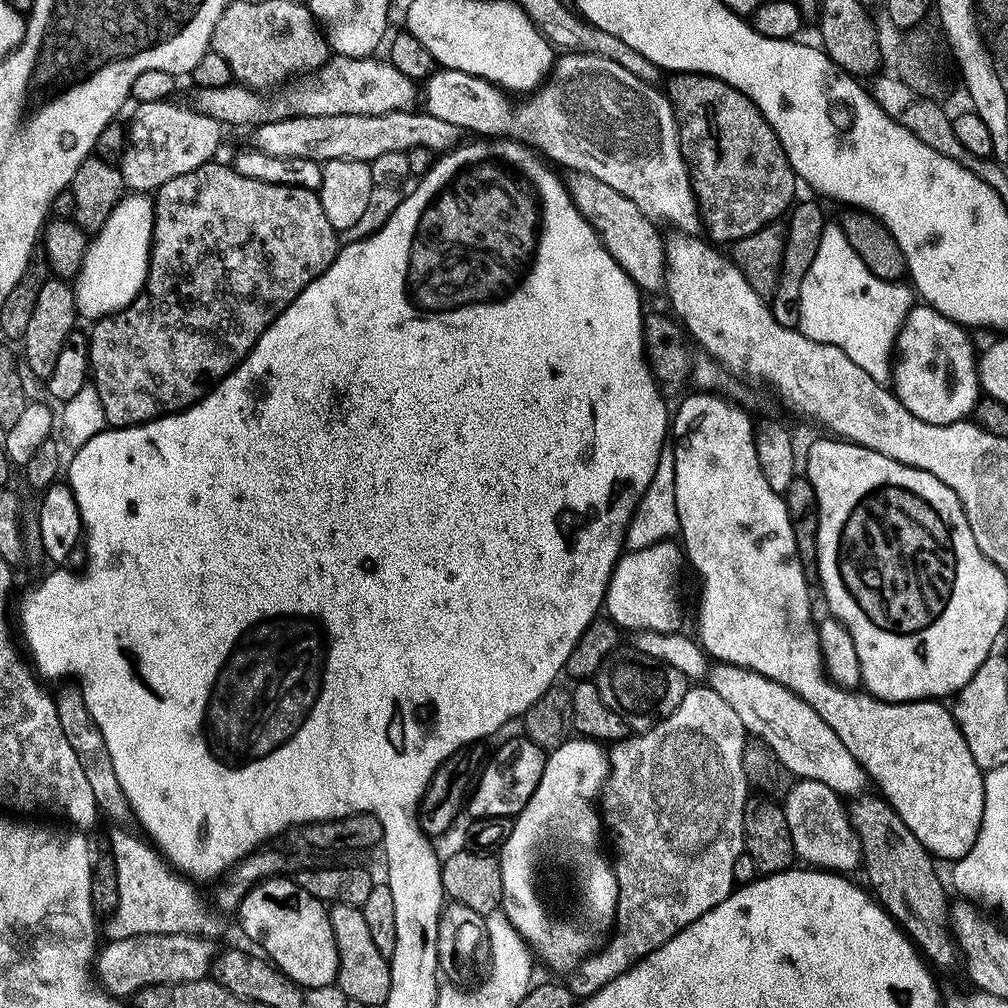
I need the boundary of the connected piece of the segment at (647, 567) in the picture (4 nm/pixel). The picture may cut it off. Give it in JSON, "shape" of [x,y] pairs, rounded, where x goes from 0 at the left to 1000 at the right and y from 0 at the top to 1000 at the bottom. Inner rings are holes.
{"shape":[[[670,535],[641,542],[641,546],[620,547],[609,562],[603,588],[599,590],[602,613],[624,628],[676,626],[679,603],[675,600],[675,559],[678,561],[680,556]]]}

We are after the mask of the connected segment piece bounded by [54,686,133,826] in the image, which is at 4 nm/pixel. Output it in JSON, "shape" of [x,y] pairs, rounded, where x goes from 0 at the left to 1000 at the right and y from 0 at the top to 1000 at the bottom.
{"shape":[[[78,682],[63,683],[60,688],[55,688],[56,707],[58,716],[62,716],[62,728],[65,728],[65,736],[69,736],[74,750],[81,760],[81,768],[85,768],[85,776],[89,779],[89,785],[93,788],[93,796],[100,811],[108,810],[112,818],[123,819],[126,813],[132,813],[131,801],[127,798],[125,788],[121,780],[117,780],[117,768],[113,768],[113,756],[109,756],[109,748],[105,744],[105,736],[101,728],[95,723],[95,717],[91,715],[89,704],[83,695],[83,689]]]}

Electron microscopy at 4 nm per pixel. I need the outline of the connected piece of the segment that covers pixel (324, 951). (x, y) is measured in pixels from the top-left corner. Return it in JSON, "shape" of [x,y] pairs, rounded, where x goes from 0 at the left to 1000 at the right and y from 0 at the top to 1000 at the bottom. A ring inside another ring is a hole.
{"shape":[[[272,869],[258,874],[239,892],[237,909],[239,923],[259,940],[255,941],[273,956],[280,966],[284,966],[293,976],[298,977],[299,981],[307,982],[332,977],[335,966],[335,940],[331,935],[326,902],[321,894],[304,887],[304,883],[297,881],[293,872]]]}

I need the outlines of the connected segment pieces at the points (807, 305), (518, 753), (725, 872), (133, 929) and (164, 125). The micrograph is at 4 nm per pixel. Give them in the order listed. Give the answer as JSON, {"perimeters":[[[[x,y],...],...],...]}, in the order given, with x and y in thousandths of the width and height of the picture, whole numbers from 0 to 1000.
{"perimeters":[[[[818,221],[815,228],[815,240],[812,240],[812,252],[808,252],[808,260],[804,260],[804,268],[800,268],[800,276],[796,276],[796,292],[794,293],[793,328],[808,339],[831,343],[843,359],[855,363],[863,375],[872,381],[880,382],[885,371],[885,354],[889,344],[889,333],[901,313],[901,307],[906,305],[907,290],[900,281],[876,278],[863,268],[851,256],[851,252],[843,244],[843,240],[835,236],[832,221]]],[[[520,728],[504,734],[492,747],[483,751],[462,798],[463,809],[471,812],[502,810],[510,812],[526,796],[526,788],[538,772],[542,746]]],[[[687,681],[684,682],[681,692],[677,692],[677,700],[673,700],[673,704],[669,704],[669,708],[665,708],[660,714],[654,714],[648,722],[642,722],[634,728],[624,729],[606,739],[603,746],[603,774],[599,778],[599,785],[593,798],[597,803],[597,817],[601,822],[602,832],[603,829],[607,832],[607,841],[611,844],[611,851],[609,849],[609,862],[613,877],[611,912],[609,924],[606,926],[608,929],[604,931],[603,938],[596,944],[591,942],[580,948],[573,956],[573,963],[567,966],[572,966],[572,968],[563,969],[562,975],[566,980],[568,989],[587,988],[593,982],[597,982],[597,978],[601,978],[601,974],[613,970],[613,966],[628,960],[638,948],[643,948],[649,942],[653,942],[653,938],[665,935],[665,931],[669,931],[669,927],[673,927],[681,919],[685,919],[685,915],[696,911],[696,907],[708,903],[708,899],[712,899],[712,895],[719,893],[728,884],[726,874],[728,855],[731,854],[733,848],[739,846],[738,801],[744,789],[744,779],[736,760],[736,744],[739,733],[739,722],[732,709],[728,708],[727,701],[719,693],[714,692],[703,681]]],[[[111,823],[107,829],[109,848],[117,867],[117,897],[106,910],[107,933],[124,933],[127,929],[177,927],[188,925],[209,930],[224,913],[223,906],[198,894],[195,878],[172,863],[150,836],[138,833],[127,823]]],[[[174,98],[136,102],[127,123],[127,140],[117,158],[124,188],[131,192],[151,192],[169,177],[188,173],[196,165],[207,162],[218,147],[217,119],[199,111],[197,106],[174,103]]]]}

